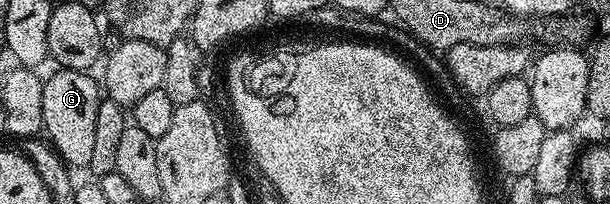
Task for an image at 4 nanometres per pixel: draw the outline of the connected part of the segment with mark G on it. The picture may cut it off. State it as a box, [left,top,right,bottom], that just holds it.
[42,68,100,170]

